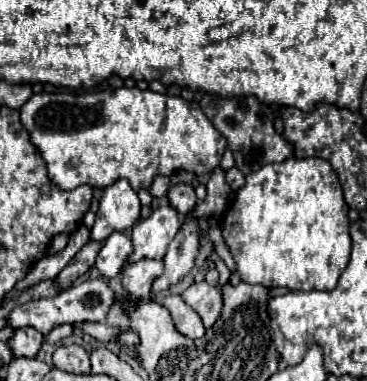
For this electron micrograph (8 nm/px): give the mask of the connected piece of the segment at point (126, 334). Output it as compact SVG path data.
M130 329L118 331L116 343L118 343L118 347L120 347L126 355L130 355L134 361L140 363L140 355L138 355L138 351L136 351L138 345L140 345L140 339L138 339L138 335L136 335L134 331L130 331Z

